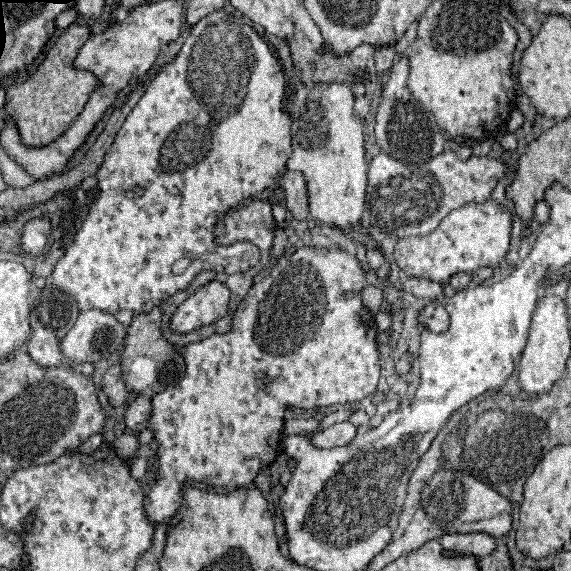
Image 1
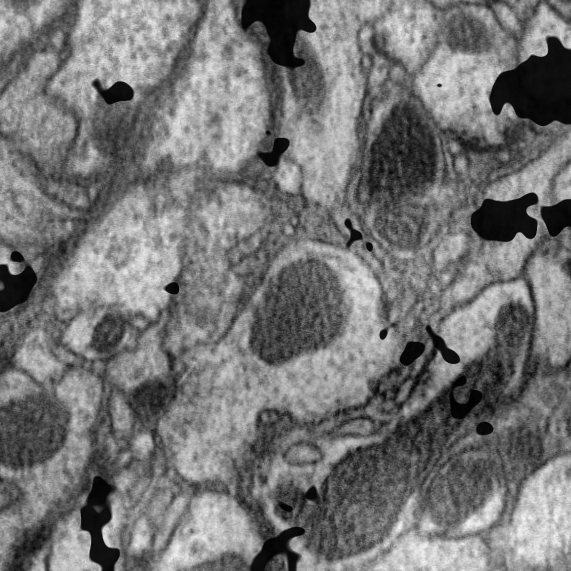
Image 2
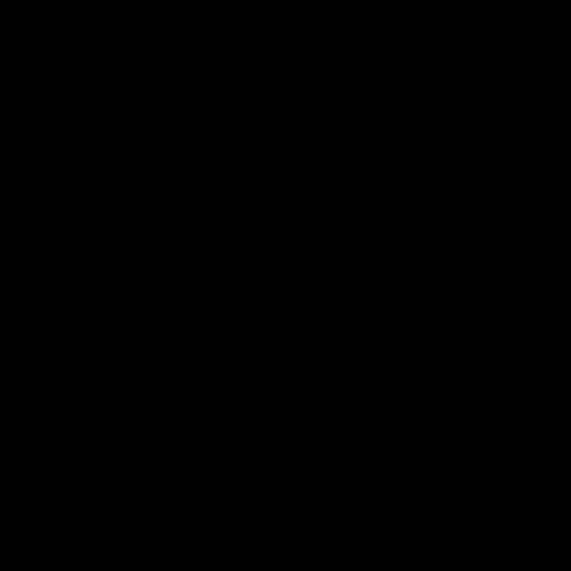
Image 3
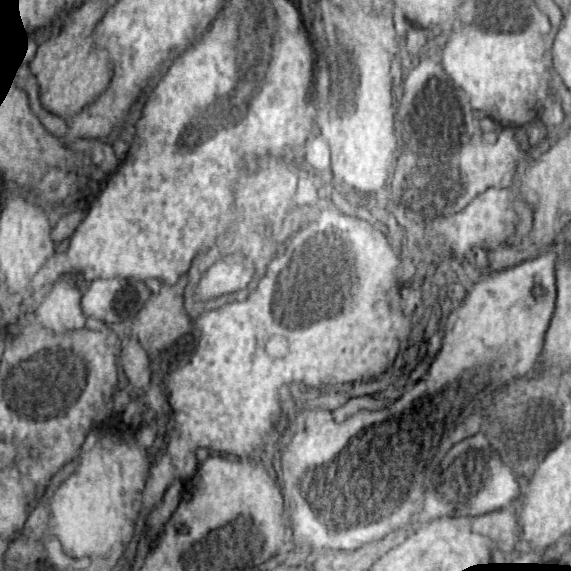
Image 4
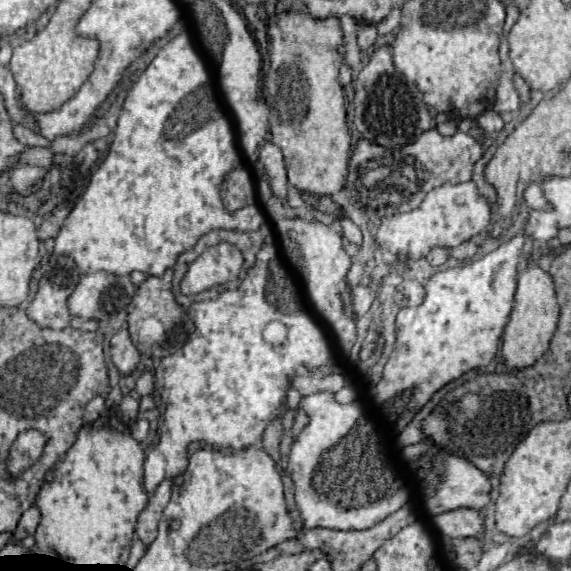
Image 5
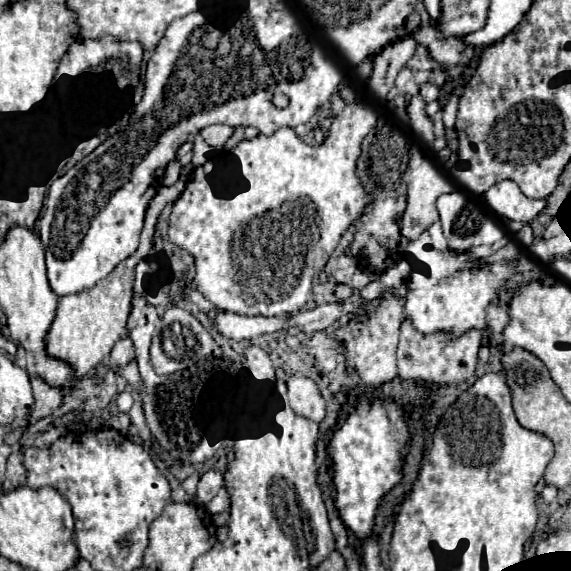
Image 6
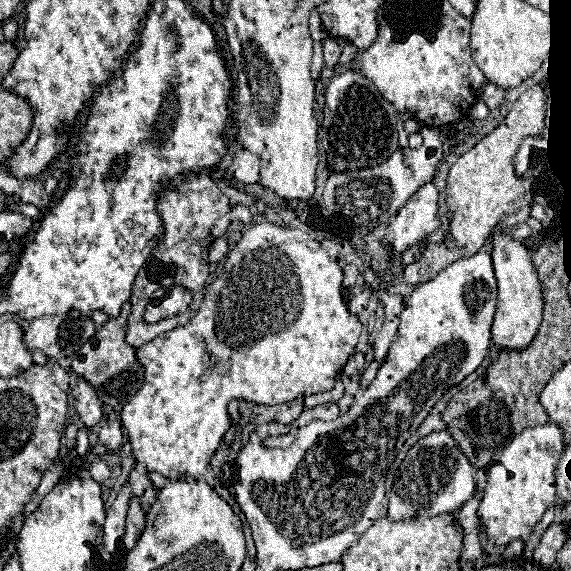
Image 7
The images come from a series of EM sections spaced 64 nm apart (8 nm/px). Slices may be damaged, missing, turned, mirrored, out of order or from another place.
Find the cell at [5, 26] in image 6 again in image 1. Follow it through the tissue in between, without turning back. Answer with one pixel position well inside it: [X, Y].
[565, 483]

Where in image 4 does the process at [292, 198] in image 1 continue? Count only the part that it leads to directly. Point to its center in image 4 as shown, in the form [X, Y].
[318, 153]

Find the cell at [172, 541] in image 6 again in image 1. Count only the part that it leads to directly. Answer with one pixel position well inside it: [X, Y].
[351, 6]

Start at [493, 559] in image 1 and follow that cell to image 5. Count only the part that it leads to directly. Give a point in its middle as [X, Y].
[468, 549]

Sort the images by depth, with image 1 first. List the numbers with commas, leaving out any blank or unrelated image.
1, 5, 4, 7, 2, 6

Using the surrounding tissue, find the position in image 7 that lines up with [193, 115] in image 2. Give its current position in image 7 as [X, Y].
[147, 107]

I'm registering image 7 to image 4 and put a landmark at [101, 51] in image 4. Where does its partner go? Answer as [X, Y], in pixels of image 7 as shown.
[21, 88]

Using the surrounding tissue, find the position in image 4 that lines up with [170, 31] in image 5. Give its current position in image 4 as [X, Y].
[185, 40]

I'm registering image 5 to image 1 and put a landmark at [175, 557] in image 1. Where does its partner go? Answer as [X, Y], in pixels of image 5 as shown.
[176, 518]

